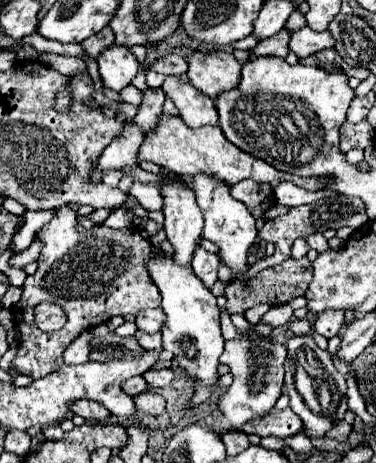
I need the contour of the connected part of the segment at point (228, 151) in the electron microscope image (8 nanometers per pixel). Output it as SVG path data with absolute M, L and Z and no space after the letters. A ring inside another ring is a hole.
M161 116L159 120L159 128L151 134L145 136L145 142L139 150L139 158L149 158L149 160L155 160L159 166L175 172L177 176L183 176L183 178L193 178L201 172L209 172L209 174L215 174L217 178L221 178L221 182L225 182L227 186L233 186L245 178L253 178L257 180L259 184L273 184L275 182L281 182L281 180L291 180L293 184L297 186L303 186L305 190L323 190L325 188L325 180L323 178L299 178L299 176L293 176L293 174L285 174L285 172L279 172L277 168L273 168L271 164L267 164L265 160L261 158L255 158L255 156L249 156L247 152L239 150L235 144L231 144L219 126L201 126L197 130L191 130L187 128L181 118L177 116Z

